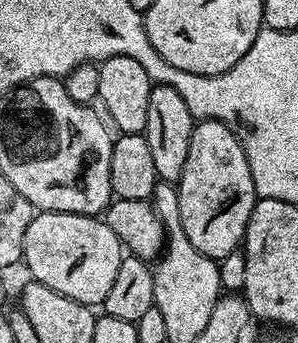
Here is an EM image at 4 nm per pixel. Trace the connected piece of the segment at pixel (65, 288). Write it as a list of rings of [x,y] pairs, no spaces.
[[[38,211],[27,226],[23,264],[29,267],[28,275],[80,304],[97,306],[105,301],[122,259],[119,238],[115,238],[104,219],[70,212]]]

